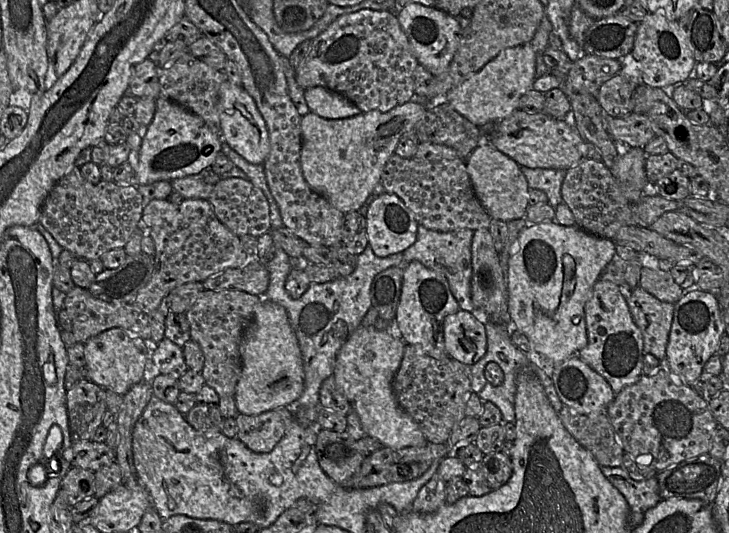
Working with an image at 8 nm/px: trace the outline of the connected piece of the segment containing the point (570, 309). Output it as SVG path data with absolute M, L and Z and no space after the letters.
M527 224L508 262L509 321L513 329L528 337L536 354L555 365L587 346L584 306L601 272L616 254L616 244L576 225Z

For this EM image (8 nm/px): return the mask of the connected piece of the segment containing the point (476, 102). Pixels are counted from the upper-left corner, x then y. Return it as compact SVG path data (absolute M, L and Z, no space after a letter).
M530 43L502 50L480 71L451 89L445 101L479 128L496 125L518 109L519 99L533 90L536 79L536 54Z

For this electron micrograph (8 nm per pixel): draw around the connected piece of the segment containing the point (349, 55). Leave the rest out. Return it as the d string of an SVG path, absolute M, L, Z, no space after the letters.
M363 9L338 17L314 38L309 53L295 69L295 73L298 84L304 90L322 86L346 97L362 113L373 110L387 112L410 101L414 94L414 71L418 65L396 14L393 11Z

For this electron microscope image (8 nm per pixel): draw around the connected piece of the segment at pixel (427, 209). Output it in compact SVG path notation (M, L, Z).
M393 154L383 169L381 183L387 193L397 195L405 203L419 225L430 230L488 229L492 219L474 193L464 159L420 162Z

